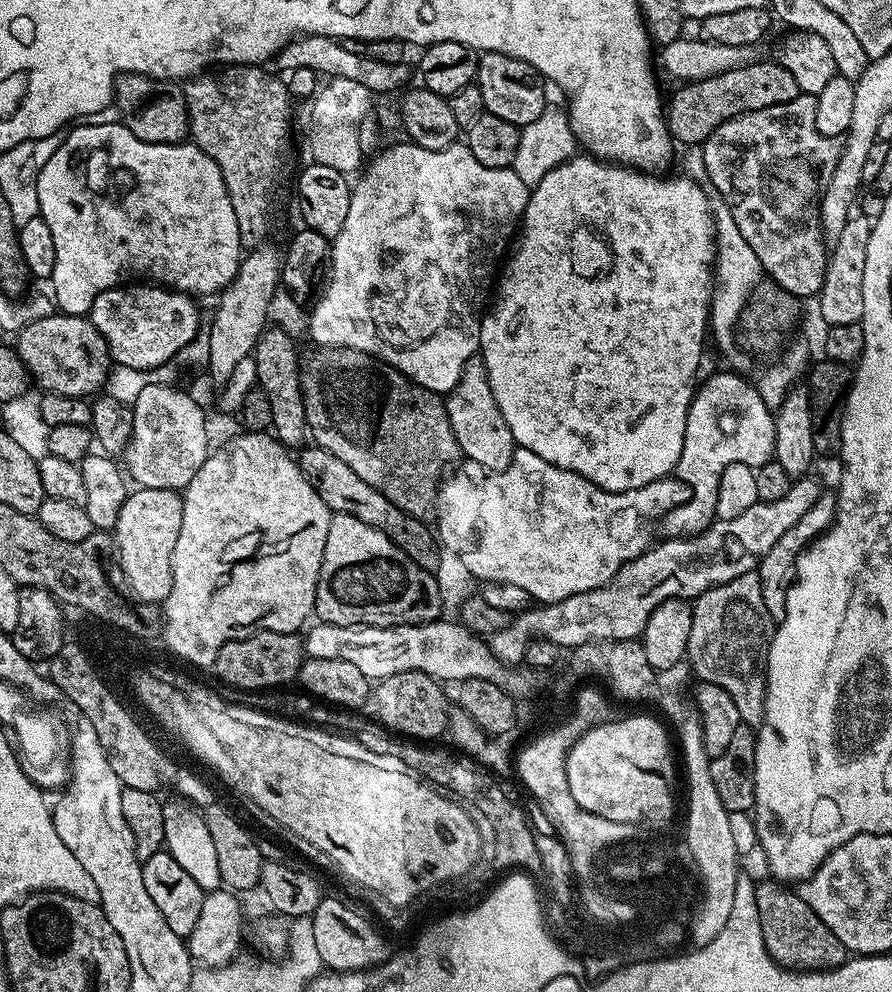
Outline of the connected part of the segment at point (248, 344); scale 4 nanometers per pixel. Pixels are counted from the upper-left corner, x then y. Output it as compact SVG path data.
M268 242L253 247L243 257L236 277L219 293L220 305L212 316L212 325L206 328L209 336L209 360L206 371L212 375L216 386L223 386L226 378L237 368L242 358L252 356L260 336L269 323L268 307L277 288L282 284L282 256Z

